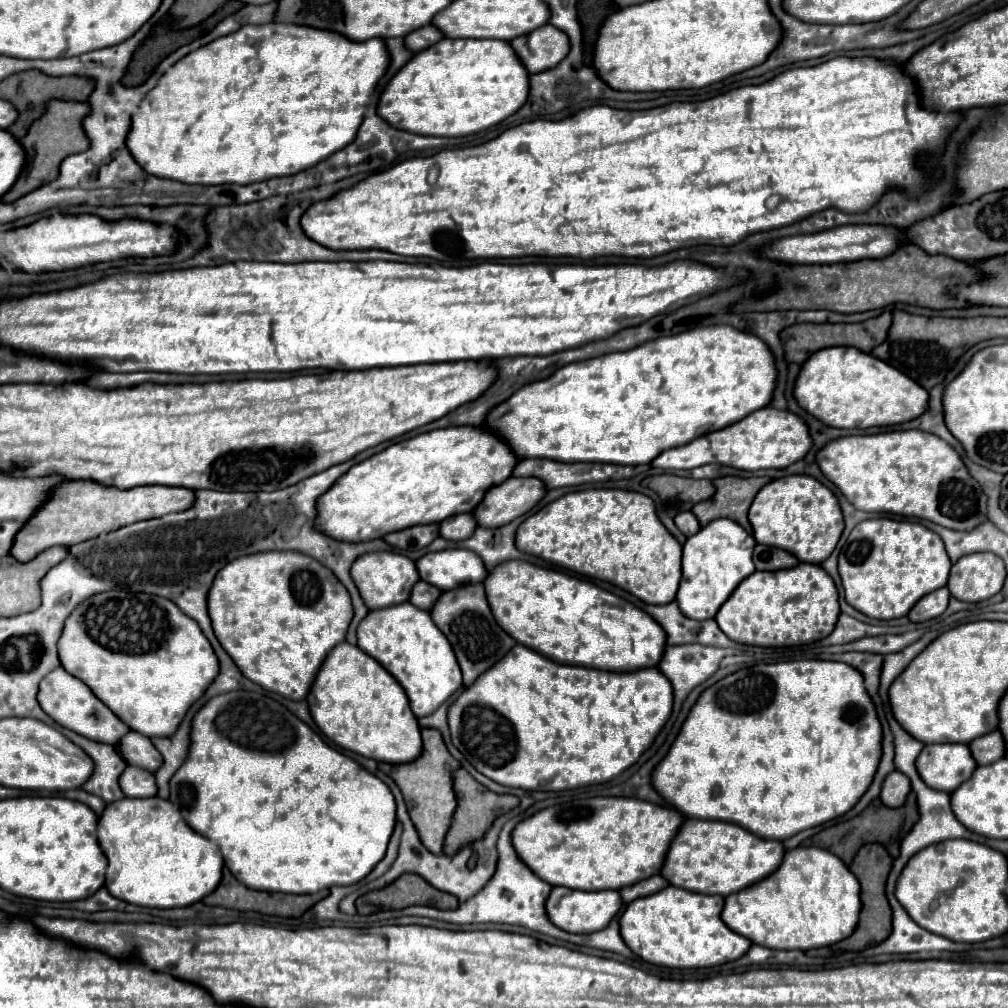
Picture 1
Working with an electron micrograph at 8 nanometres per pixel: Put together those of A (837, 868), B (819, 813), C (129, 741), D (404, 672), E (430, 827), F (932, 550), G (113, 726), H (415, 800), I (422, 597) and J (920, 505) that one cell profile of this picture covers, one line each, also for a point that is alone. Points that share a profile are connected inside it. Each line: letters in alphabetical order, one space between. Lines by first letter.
A
B
C
D
E H
F
G
I
J

